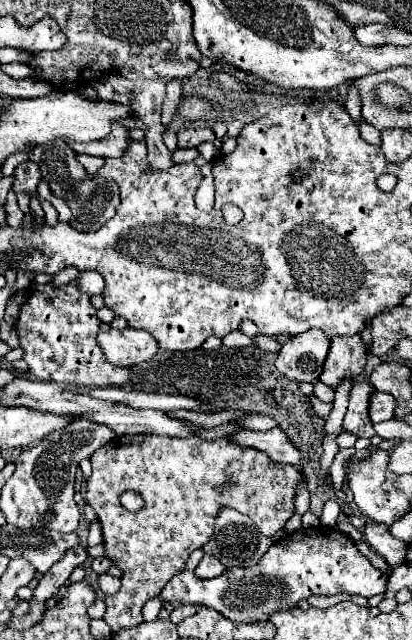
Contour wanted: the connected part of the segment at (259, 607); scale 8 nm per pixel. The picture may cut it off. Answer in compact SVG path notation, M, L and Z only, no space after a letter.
M330 526L296 530L274 542L262 560L250 568L226 568L222 576L212 580L198 580L194 572L182 570L174 576L160 598L164 602L204 604L228 620L254 622L268 620L276 608L292 608L312 594L360 594L364 598L384 594L388 576L380 572L354 544L354 540Z

